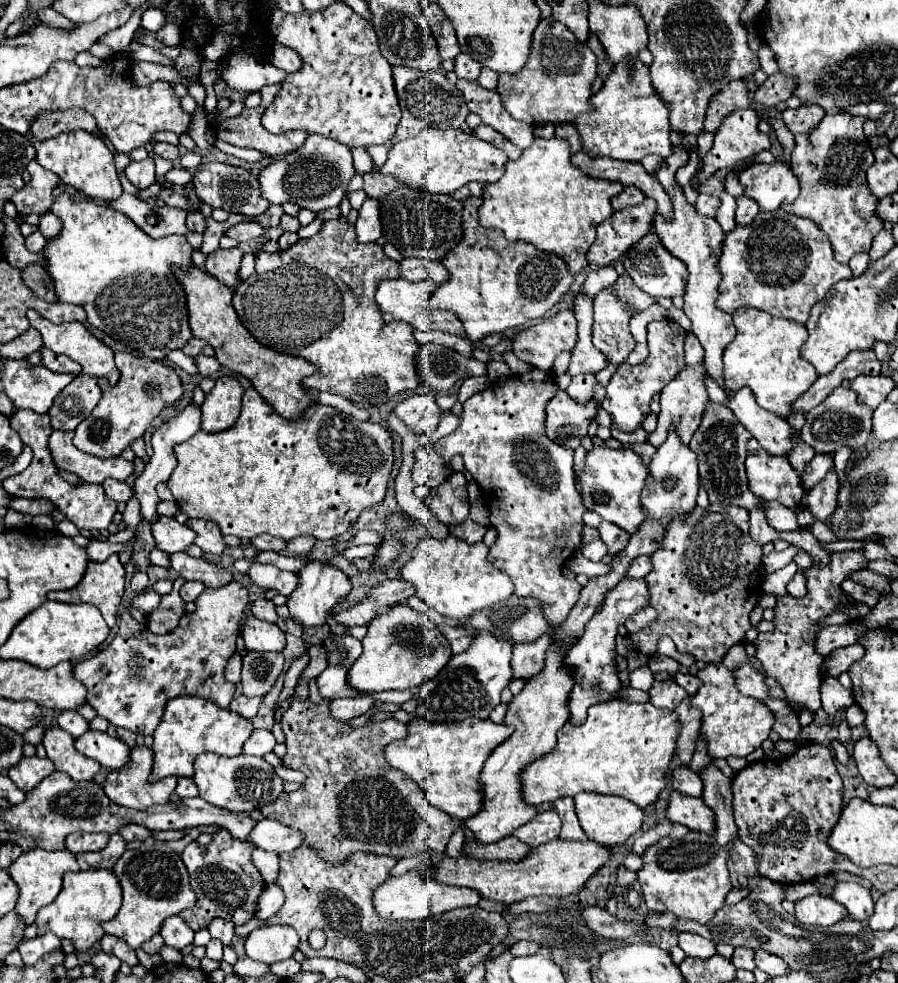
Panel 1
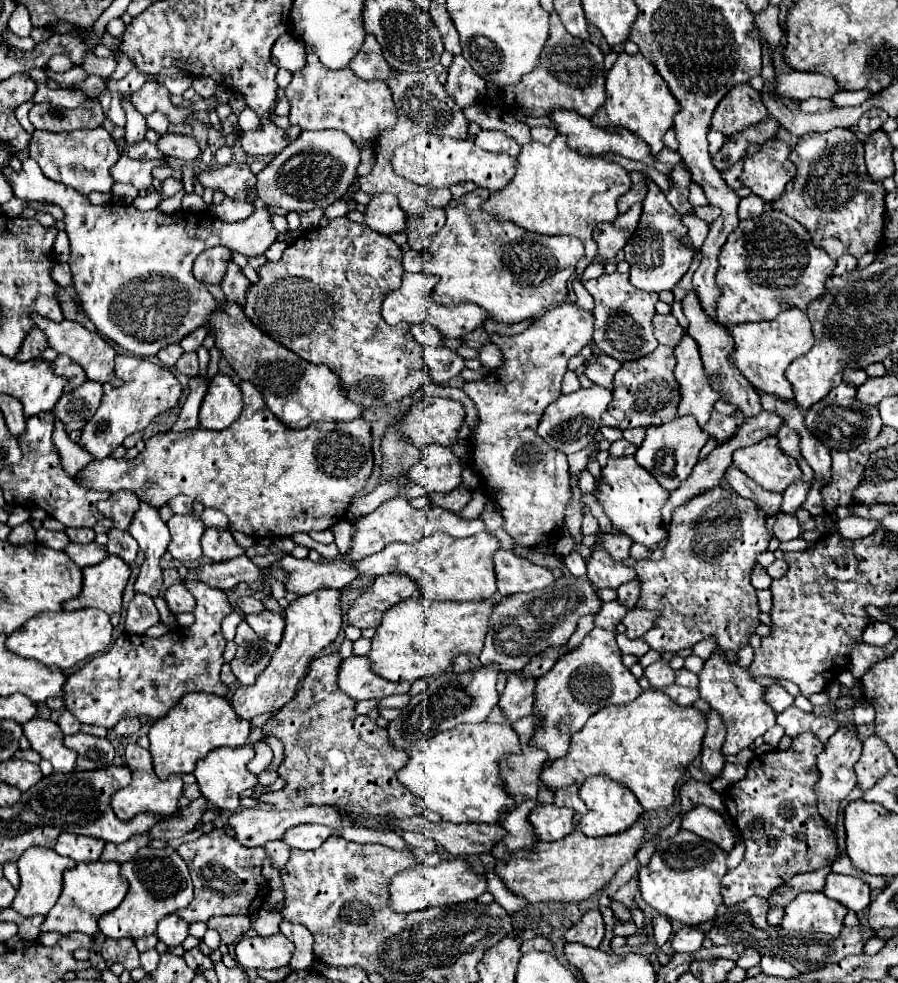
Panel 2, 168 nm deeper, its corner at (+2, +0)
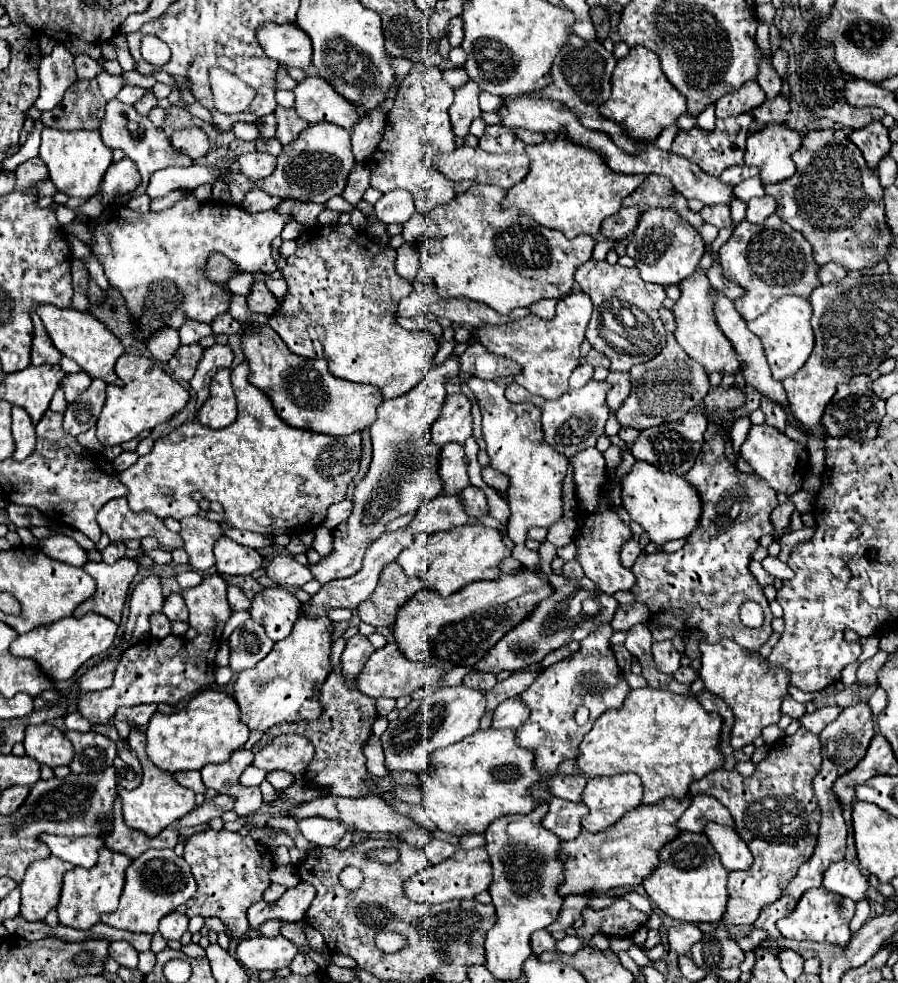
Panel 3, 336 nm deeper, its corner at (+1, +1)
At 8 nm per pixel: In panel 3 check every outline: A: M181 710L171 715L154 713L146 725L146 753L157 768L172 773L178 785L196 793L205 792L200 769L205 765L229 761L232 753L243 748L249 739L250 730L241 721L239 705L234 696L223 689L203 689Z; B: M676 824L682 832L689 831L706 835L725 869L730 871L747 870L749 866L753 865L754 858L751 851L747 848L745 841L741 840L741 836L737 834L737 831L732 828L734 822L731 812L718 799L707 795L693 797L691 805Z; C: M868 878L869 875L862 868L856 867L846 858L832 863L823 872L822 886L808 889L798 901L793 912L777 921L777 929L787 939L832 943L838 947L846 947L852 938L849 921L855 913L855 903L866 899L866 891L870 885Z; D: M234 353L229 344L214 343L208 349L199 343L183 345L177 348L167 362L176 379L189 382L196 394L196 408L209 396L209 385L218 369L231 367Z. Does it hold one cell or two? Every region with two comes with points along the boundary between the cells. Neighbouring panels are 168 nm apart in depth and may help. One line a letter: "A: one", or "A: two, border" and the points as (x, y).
A: two, border (199, 770), (177, 770), (172, 773)
B: two, border (731, 827), (709, 823), (704, 828), (704, 833)
C: two, border (821, 886), (851, 898), (855, 902)
D: two, border (204, 349), (194, 373), (187, 381)

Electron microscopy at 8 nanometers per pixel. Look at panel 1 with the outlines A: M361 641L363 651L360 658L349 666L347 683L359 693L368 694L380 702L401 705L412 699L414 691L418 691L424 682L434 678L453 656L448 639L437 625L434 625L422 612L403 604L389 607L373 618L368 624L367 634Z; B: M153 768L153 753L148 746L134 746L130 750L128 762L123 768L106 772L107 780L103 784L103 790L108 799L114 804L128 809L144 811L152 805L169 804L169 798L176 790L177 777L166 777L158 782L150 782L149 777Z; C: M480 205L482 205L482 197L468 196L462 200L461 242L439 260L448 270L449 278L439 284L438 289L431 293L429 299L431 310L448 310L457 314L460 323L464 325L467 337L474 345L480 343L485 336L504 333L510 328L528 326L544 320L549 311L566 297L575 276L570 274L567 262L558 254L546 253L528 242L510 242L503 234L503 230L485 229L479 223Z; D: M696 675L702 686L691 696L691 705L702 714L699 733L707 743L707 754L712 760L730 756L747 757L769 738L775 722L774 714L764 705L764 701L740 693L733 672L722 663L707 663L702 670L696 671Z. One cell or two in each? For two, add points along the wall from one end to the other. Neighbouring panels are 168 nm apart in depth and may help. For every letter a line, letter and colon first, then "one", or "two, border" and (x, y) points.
A: two, border (414, 690), (391, 688), (378, 693), (370, 692), (368, 694)
B: one
C: one
D: one

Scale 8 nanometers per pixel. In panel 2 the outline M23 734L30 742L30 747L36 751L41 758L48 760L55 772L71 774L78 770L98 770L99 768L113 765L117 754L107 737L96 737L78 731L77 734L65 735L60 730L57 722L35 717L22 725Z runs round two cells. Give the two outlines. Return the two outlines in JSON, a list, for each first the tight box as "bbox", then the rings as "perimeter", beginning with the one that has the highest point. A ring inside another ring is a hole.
[{"bbox":[22,717,78,774],"perimeter":[[[35,717],[22,725],[23,734],[30,742],[30,747],[41,758],[48,760],[55,772],[71,774],[78,771],[78,753],[64,745],[65,736],[57,722]]]},{"bbox":[64,731,117,771],"perimeter":[[[78,731],[65,735],[64,745],[78,753],[77,769],[81,771],[98,770],[113,765],[117,754],[107,737],[96,737]]]}]

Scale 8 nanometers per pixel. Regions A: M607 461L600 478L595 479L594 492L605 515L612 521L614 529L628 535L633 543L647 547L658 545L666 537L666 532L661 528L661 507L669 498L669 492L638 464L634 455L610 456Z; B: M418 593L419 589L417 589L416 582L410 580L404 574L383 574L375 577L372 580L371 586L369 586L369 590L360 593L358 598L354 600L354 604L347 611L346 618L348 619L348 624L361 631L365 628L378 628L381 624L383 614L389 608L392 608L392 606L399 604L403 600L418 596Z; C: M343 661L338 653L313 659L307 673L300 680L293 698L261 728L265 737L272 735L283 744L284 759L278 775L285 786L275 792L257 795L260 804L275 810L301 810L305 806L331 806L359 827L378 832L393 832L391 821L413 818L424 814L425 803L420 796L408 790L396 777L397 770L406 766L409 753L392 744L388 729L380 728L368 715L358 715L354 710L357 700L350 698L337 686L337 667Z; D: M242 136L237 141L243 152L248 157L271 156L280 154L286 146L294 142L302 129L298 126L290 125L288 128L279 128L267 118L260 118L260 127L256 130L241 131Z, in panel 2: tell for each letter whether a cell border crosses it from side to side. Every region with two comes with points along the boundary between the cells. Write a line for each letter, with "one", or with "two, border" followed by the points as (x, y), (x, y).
A: one
B: one
C: one
D: one

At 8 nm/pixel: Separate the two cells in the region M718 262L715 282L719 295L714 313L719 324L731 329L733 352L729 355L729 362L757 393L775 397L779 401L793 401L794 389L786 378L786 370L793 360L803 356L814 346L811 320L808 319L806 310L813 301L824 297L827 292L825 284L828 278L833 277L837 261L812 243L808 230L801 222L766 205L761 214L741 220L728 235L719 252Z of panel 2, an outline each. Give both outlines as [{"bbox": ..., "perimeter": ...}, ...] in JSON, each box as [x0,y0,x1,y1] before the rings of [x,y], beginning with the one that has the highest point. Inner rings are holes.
[{"bbox":[714,205,837,329],"perimeter":[[[766,205],[762,213],[755,218],[739,222],[722,246],[718,262],[715,282],[719,295],[714,313],[717,322],[729,329],[735,324],[772,321],[780,312],[788,309],[806,311],[813,301],[824,297],[827,292],[825,284],[828,278],[833,277],[837,265],[837,261],[830,258],[825,250],[812,243],[808,230],[801,222],[770,205]]]},{"bbox":[729,309,815,401],"perimeter":[[[788,309],[780,312],[772,321],[741,323],[731,327],[733,352],[729,355],[729,362],[757,393],[775,397],[779,401],[793,401],[794,389],[786,378],[786,370],[793,360],[814,346],[815,339],[808,317],[806,311]]]}]

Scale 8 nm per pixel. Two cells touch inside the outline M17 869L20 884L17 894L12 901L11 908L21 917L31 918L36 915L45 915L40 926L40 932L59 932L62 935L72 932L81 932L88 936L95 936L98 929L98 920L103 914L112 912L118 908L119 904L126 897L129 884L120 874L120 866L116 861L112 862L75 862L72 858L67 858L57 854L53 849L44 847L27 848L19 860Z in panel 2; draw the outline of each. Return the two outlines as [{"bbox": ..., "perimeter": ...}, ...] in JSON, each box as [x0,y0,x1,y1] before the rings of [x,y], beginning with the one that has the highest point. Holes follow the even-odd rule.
[{"bbox":[11,847,77,918],"perimeter":[[[44,847],[27,848],[16,863],[20,884],[11,908],[25,918],[46,915],[50,911],[62,893],[63,872],[77,865],[72,858],[67,858],[57,854],[53,849]]]},{"bbox":[40,862,129,936],"perimeter":[[[79,862],[75,868],[63,872],[63,890],[56,904],[45,915],[40,932],[59,932],[62,935],[81,932],[95,936],[98,920],[103,914],[112,912],[126,897],[129,884],[120,874],[120,866],[112,862]]]}]

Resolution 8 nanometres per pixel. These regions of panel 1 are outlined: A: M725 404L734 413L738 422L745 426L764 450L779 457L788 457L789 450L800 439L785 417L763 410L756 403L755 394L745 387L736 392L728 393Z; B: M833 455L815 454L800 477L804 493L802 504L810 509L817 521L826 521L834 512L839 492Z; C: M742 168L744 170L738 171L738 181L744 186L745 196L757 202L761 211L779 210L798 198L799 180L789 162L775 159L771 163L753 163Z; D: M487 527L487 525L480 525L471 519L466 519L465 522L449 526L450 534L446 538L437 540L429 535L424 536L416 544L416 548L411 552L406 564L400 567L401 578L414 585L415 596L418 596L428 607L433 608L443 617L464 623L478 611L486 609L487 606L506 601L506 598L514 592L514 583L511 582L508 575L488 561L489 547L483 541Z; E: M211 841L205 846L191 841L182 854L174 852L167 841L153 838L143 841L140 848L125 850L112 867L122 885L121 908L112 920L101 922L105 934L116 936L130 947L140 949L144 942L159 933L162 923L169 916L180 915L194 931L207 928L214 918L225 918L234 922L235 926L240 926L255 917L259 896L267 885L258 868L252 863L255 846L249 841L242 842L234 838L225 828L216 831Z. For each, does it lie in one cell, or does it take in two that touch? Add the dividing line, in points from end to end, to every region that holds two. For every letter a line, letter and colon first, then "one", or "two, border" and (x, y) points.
A: one
B: two, border (833, 469), (818, 482), (804, 494)
C: one
D: two, border (450, 533), (470, 543), (482, 541)
E: two, border (181, 854), (196, 900), (192, 907), (185, 908), (180, 914)

